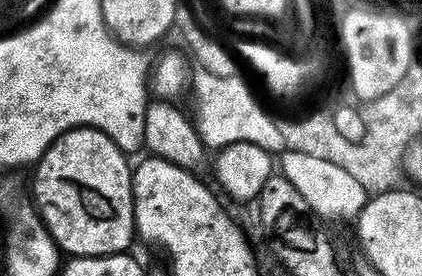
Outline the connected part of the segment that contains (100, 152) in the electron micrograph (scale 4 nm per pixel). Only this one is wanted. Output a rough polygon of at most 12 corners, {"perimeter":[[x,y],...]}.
{"perimeter":[[93,126],[35,163],[30,193],[65,255],[122,254],[133,167]]}

